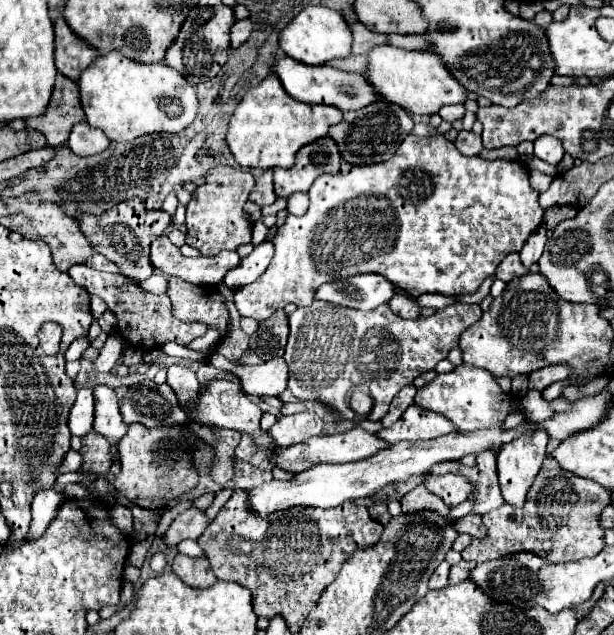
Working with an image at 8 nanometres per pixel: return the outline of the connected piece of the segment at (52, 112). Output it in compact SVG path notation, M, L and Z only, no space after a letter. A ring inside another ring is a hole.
M57 73L55 89L43 117L27 117L25 127L41 131L47 137L49 147L57 147L67 143L71 127L79 121L85 121L85 115L79 103L77 81Z

